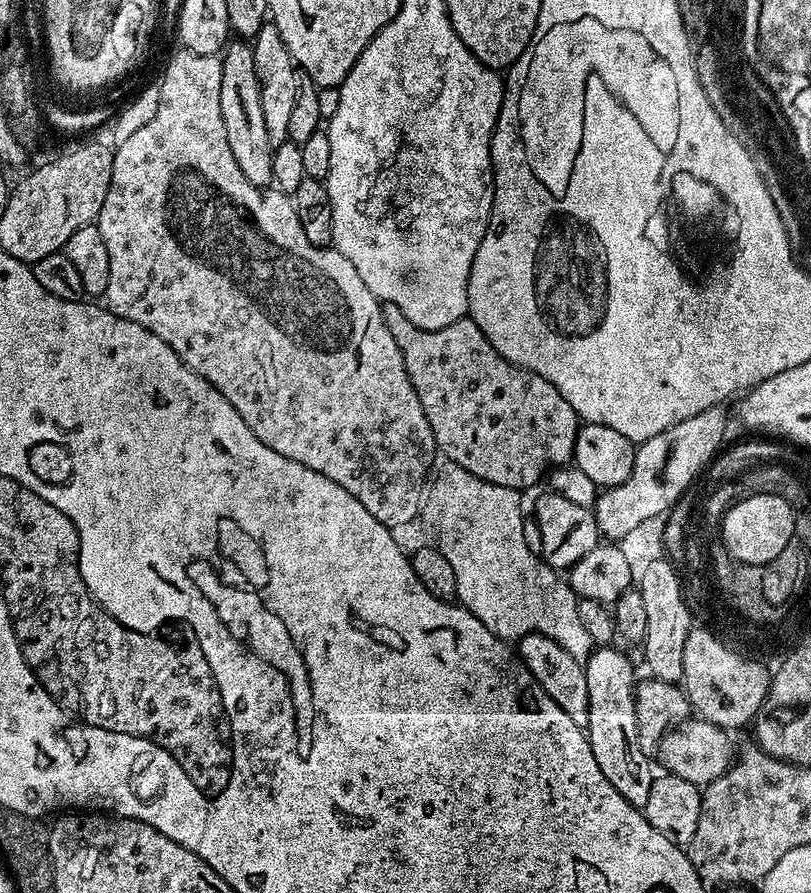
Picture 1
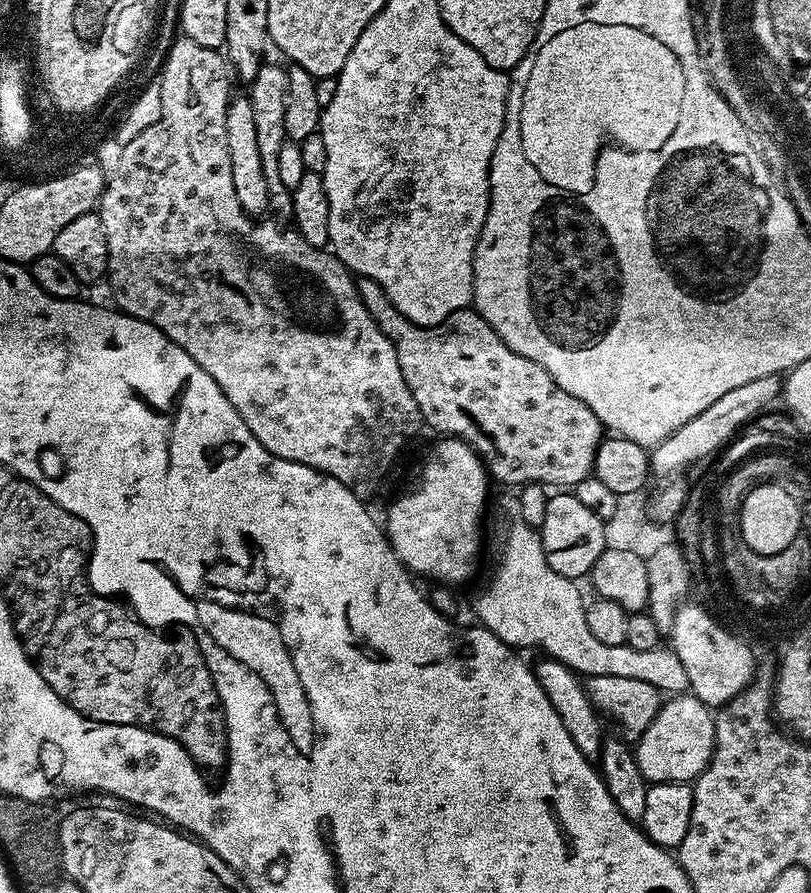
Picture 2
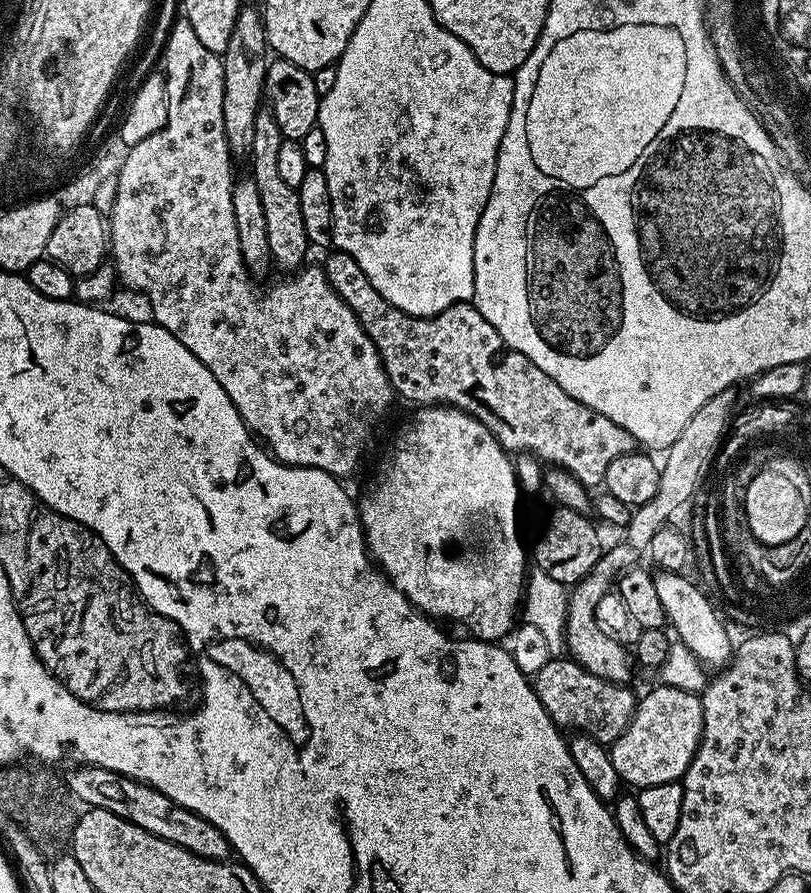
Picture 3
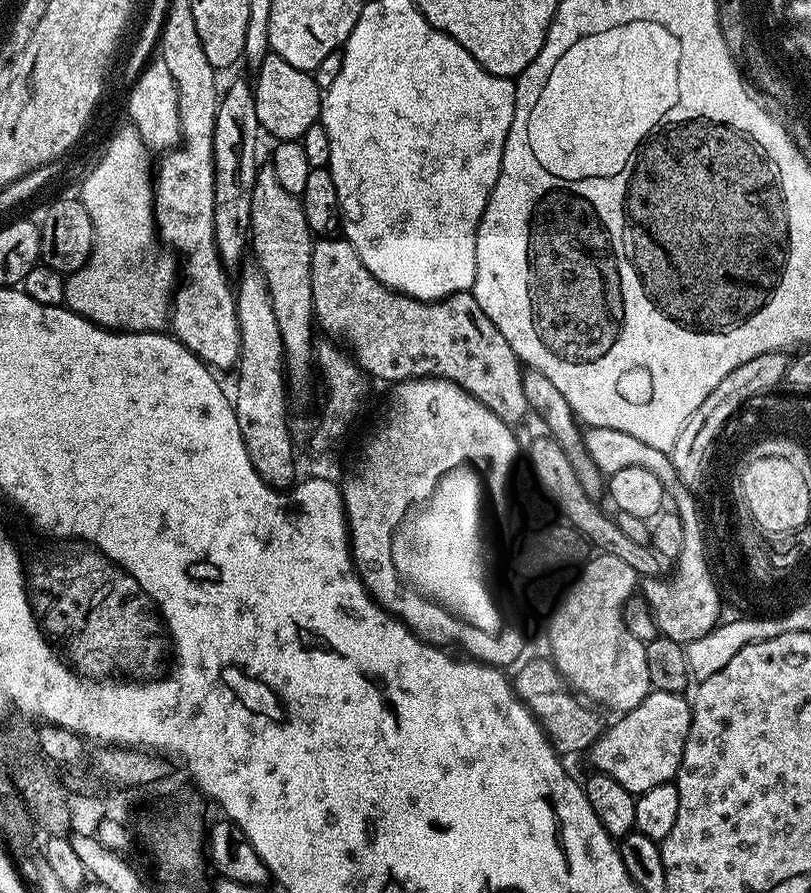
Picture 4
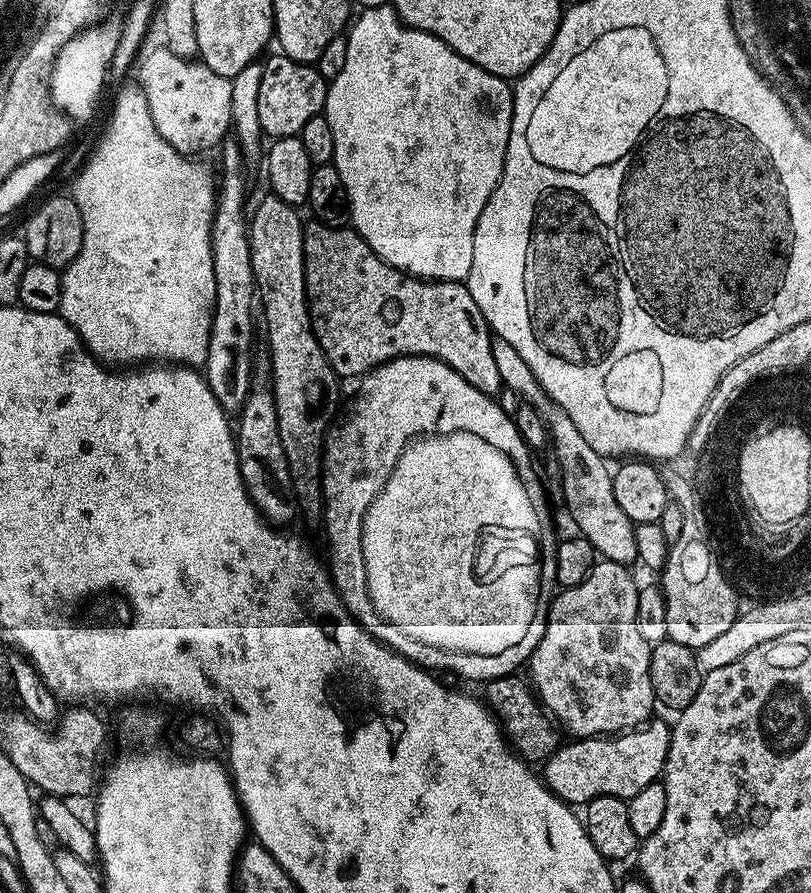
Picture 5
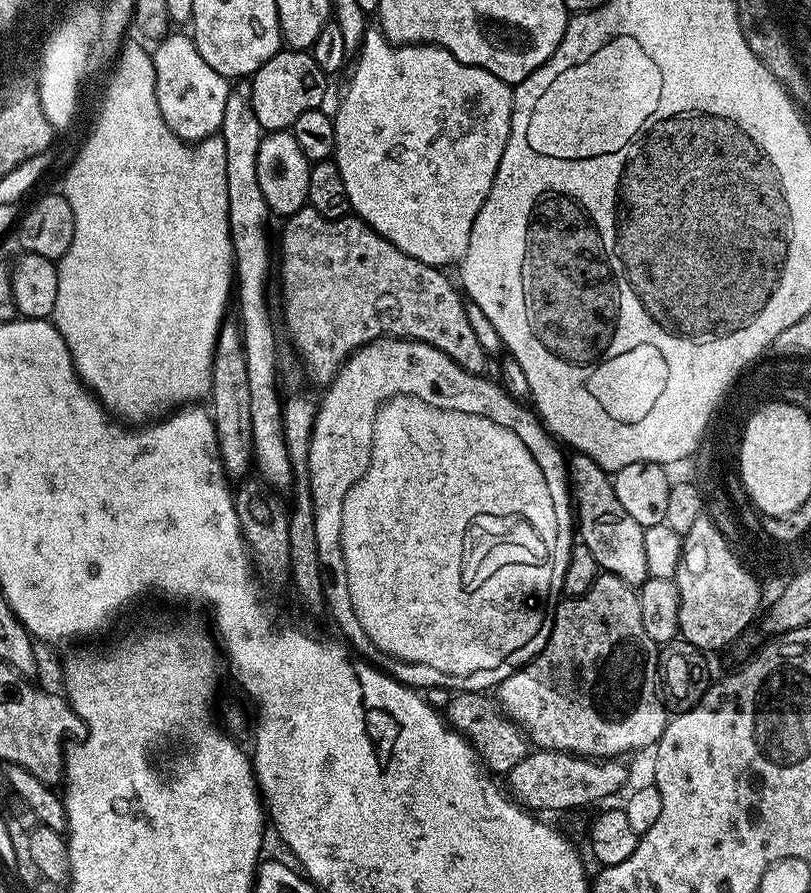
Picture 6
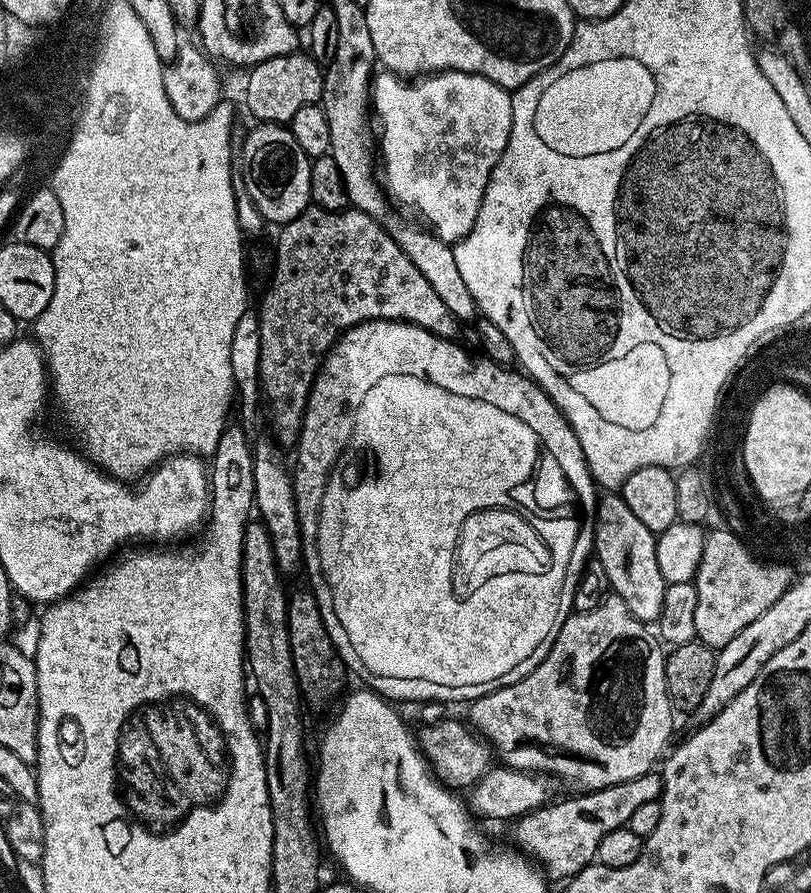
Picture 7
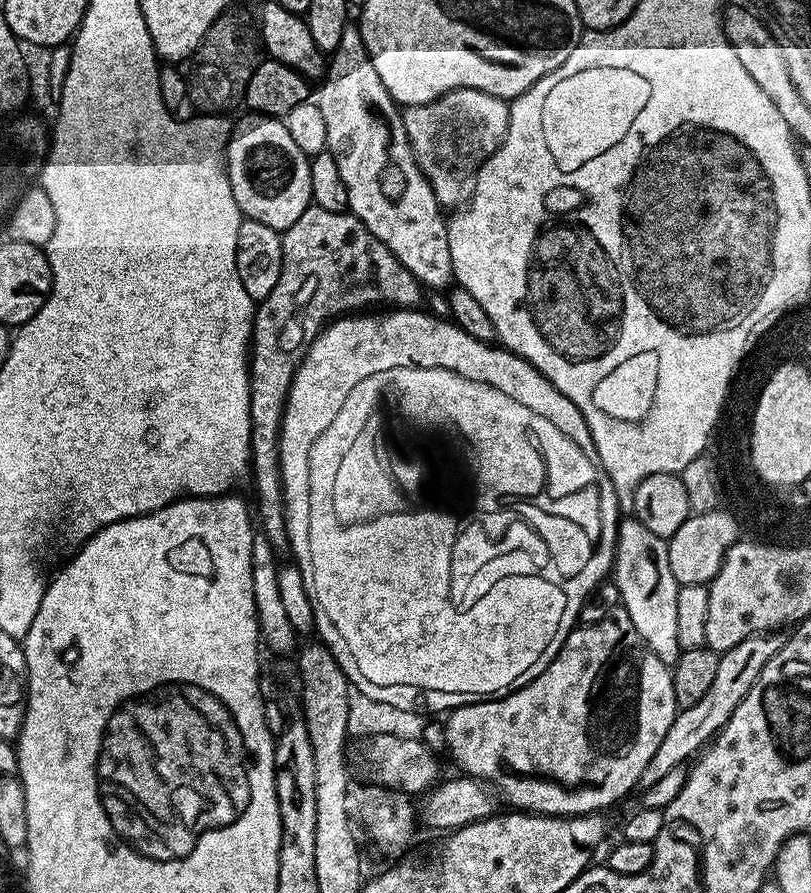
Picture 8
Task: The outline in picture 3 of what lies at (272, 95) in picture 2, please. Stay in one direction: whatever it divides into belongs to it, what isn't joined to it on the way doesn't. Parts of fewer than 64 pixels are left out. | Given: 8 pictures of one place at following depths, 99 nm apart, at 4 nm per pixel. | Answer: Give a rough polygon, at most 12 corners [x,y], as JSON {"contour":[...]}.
{"contour":[[272,111],[254,118],[250,178],[258,186],[273,265],[310,251],[295,188],[278,171],[284,135]]}

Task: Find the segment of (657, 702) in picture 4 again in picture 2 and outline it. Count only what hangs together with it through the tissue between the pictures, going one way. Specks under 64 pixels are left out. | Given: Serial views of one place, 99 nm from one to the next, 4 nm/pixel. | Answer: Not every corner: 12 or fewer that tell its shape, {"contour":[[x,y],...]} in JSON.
{"contour":[[697,696],[661,703],[635,741],[649,784],[708,769],[716,717]]}

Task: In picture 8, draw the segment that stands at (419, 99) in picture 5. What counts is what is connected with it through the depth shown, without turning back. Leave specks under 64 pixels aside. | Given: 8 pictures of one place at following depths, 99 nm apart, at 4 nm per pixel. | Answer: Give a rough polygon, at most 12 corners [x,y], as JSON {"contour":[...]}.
{"contour":[[459,88],[402,115],[440,207],[472,195],[509,101]]}

